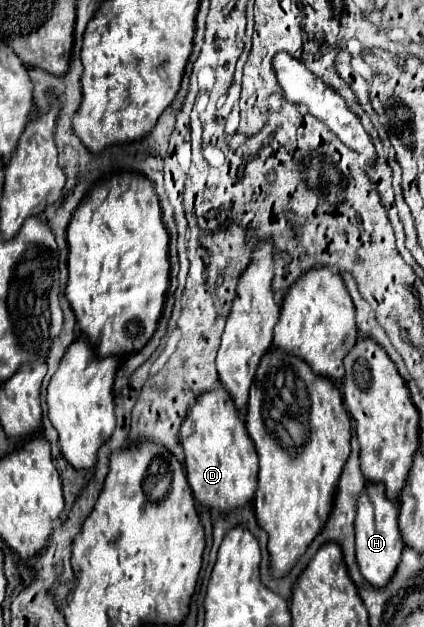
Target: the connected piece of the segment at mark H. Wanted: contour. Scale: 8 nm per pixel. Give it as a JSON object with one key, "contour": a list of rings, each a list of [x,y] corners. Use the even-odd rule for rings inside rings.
{"contour":[[[372,483],[372,495],[366,495],[366,491],[362,491],[356,497],[356,523],[354,523],[356,561],[360,567],[360,573],[374,587],[384,587],[392,579],[396,565],[400,563],[404,541],[400,539],[396,515],[398,515],[398,505],[386,497],[382,485]]]}

